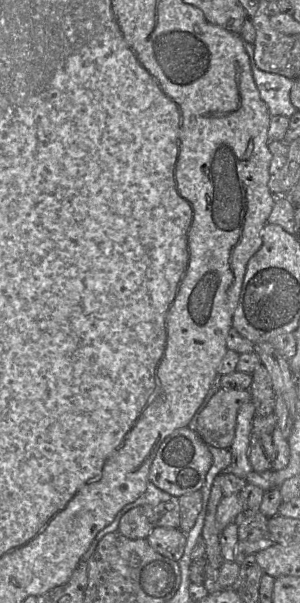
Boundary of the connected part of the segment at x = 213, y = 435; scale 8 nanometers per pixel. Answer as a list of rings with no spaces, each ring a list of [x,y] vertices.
[[[220,388],[197,418],[196,431],[208,446],[230,449],[240,408],[251,401],[249,390]]]

